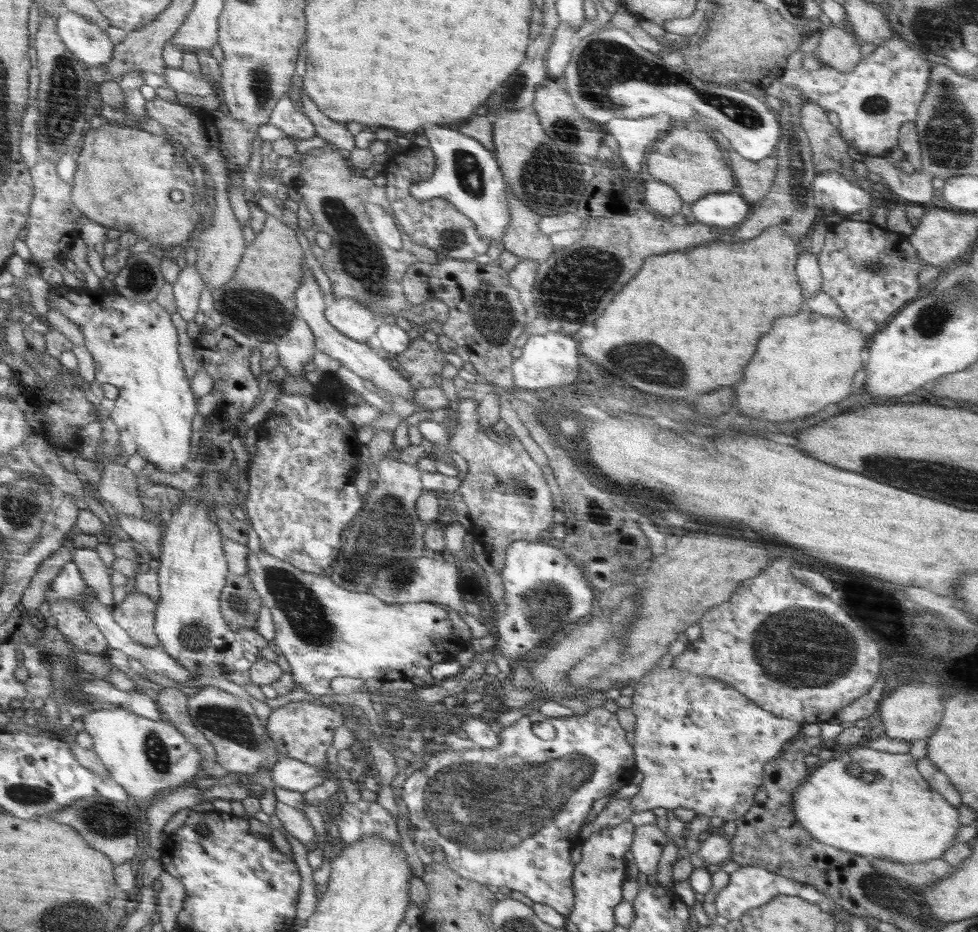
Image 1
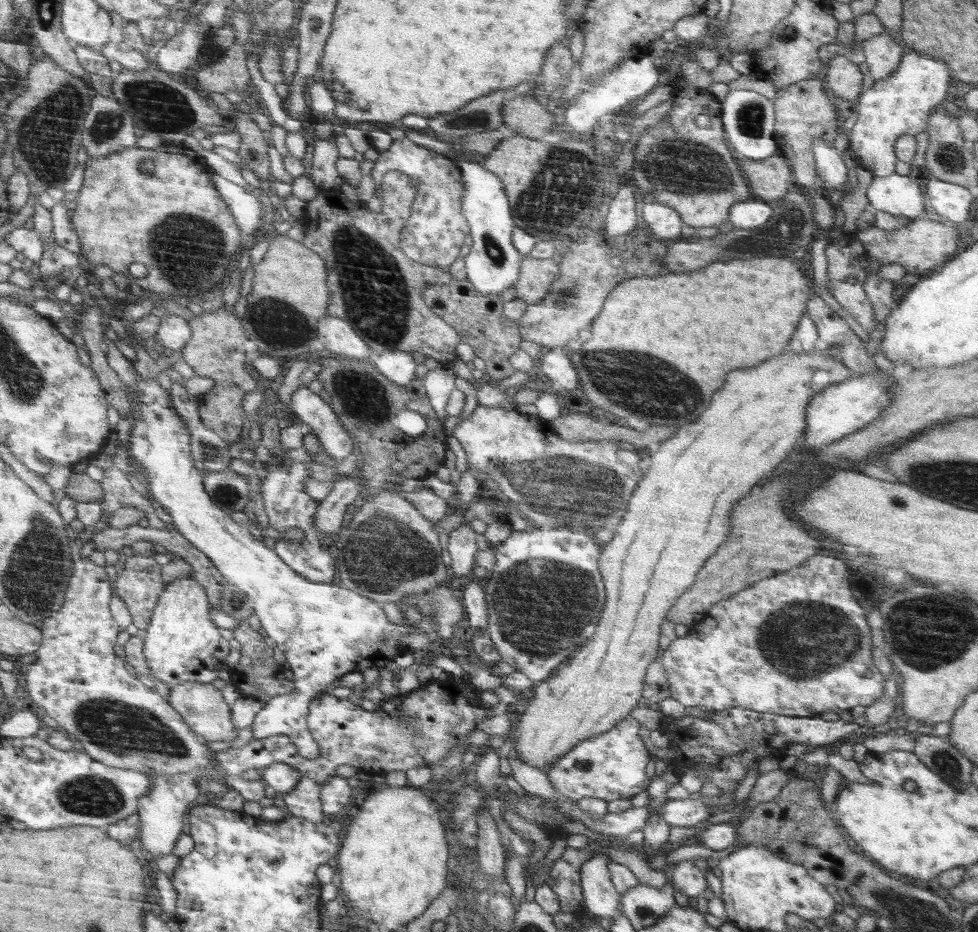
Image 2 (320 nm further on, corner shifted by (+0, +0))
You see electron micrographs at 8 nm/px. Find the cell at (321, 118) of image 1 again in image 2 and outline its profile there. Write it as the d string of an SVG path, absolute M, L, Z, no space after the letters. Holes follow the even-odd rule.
M335 137L319 138L314 143L311 179L318 189L337 189L344 182L338 174L336 161L339 159Z

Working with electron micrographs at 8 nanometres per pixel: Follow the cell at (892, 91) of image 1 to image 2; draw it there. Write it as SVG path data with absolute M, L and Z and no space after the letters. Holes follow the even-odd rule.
M907 50L897 70L888 78L876 80L871 88L859 96L855 109L858 119L849 137L849 150L858 164L870 170L873 176L894 174L897 138L904 134L917 135L925 130L929 115L944 102L950 77L950 68L946 61Z

